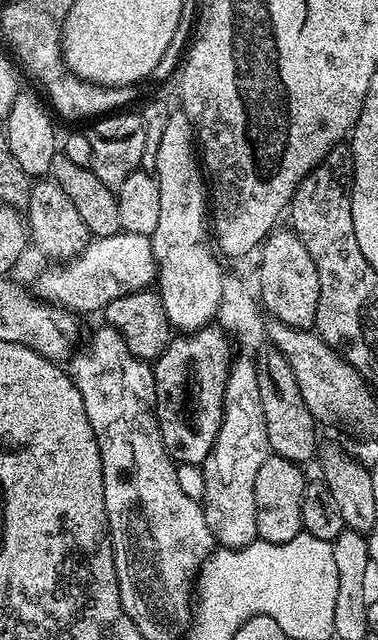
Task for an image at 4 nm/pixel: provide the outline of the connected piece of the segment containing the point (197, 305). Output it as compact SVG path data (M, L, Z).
M180 107L169 110L152 174L160 191L160 217L150 236L154 262L158 264L156 290L162 297L171 328L207 326L219 314L224 269L218 264L219 256L212 250L212 239L208 234L208 187L196 150L194 130L190 118Z

